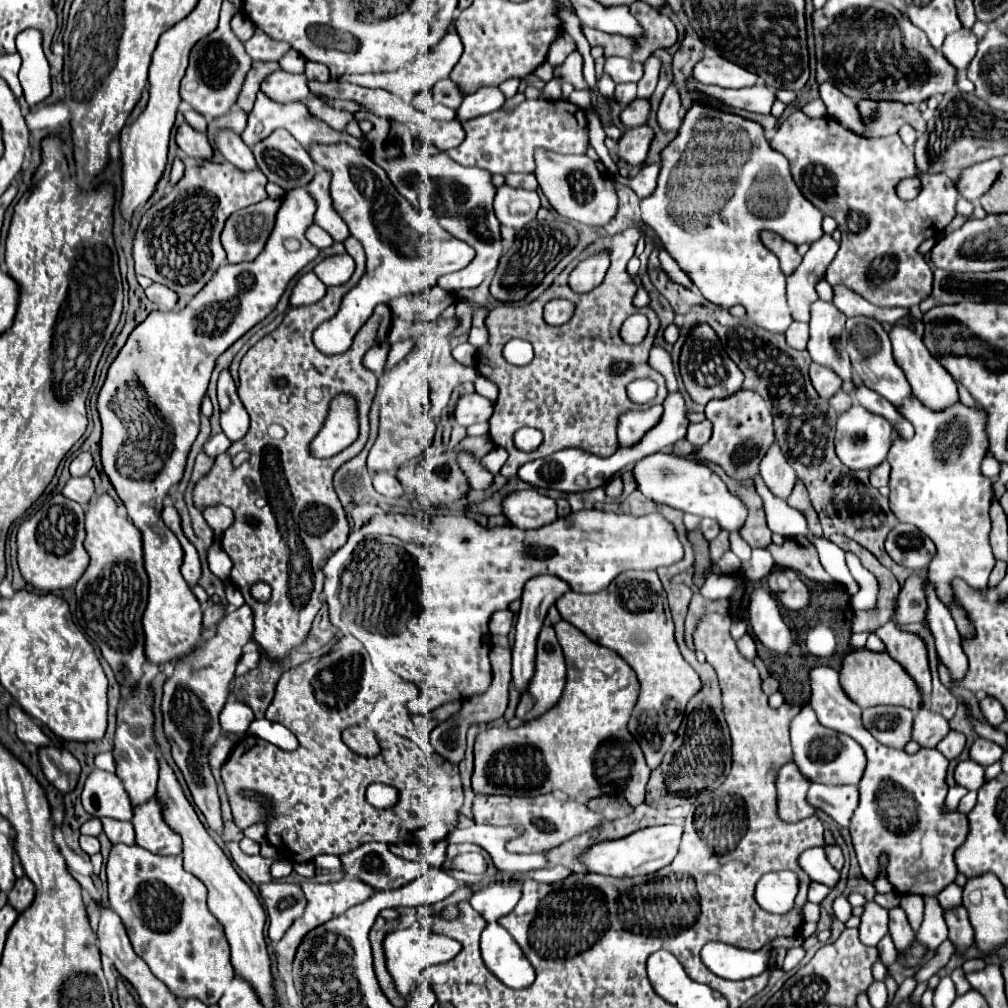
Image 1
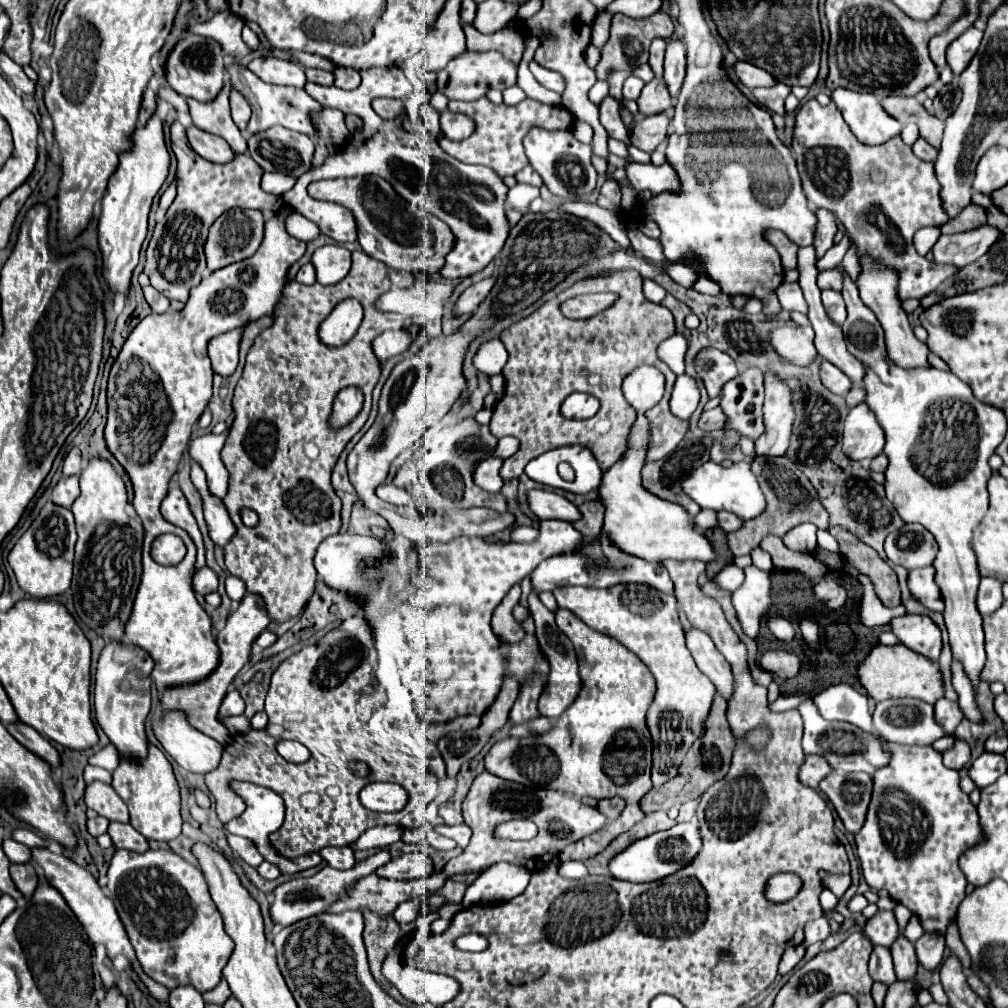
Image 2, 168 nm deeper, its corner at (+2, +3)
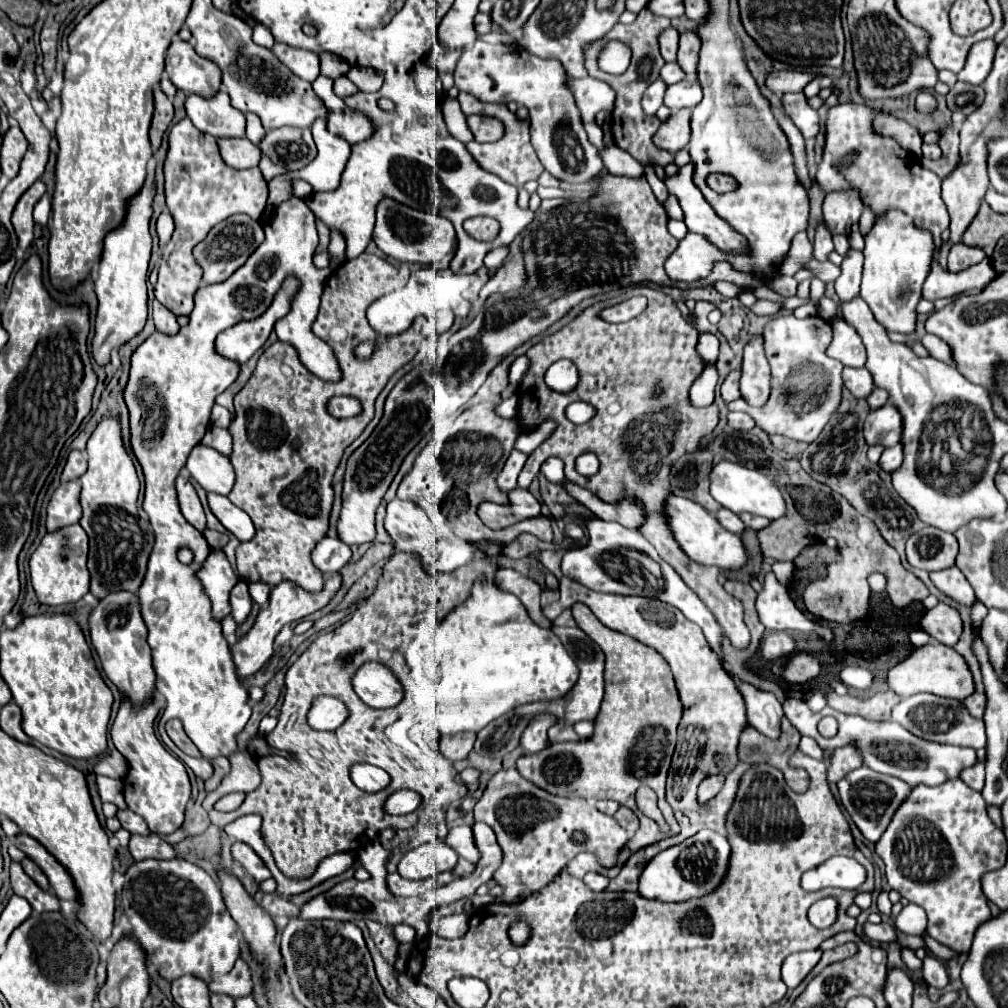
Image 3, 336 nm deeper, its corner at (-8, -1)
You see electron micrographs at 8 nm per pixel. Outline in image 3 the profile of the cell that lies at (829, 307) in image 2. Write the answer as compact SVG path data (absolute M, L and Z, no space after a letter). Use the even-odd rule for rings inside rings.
M849 248L845 260L841 264L841 276L835 280L835 290L841 302L851 300L851 296L859 294L861 284L861 268L863 268L863 252Z

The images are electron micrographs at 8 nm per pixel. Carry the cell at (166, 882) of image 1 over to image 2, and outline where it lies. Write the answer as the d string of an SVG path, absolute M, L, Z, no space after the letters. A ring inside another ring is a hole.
M117 850L107 870L107 894L111 896L121 922L129 934L129 940L137 952L137 958L143 970L167 986L169 990L179 986L193 986L195 990L209 992L223 980L223 968L233 952L233 940L227 936L223 928L223 918L209 898L207 882L199 868L183 860L171 850L147 850L143 854Z

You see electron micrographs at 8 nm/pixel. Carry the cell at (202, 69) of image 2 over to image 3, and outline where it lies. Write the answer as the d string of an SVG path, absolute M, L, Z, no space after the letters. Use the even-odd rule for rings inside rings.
M173 38L167 50L165 72L185 94L199 92L199 96L213 96L221 88L219 68L197 56L193 46L181 38Z

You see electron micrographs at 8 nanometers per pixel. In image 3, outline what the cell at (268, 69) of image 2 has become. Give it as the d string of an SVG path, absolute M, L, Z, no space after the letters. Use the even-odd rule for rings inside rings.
M275 42L273 52L297 76L305 76L305 80L311 80L311 82L319 76L319 56L315 52L305 50L305 48L293 48L293 46L281 44L281 42Z

